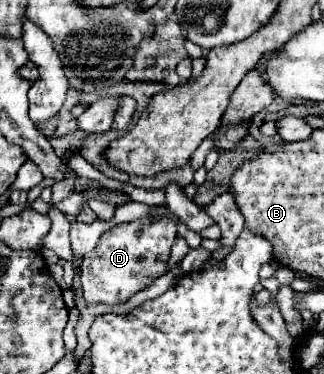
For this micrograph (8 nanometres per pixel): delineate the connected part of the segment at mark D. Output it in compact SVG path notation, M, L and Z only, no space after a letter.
M148 217L132 223L122 223L106 231L96 249L84 257L82 285L88 303L118 303L128 301L140 289L146 289L166 271L172 243L176 239L176 223L168 219L150 221Z

